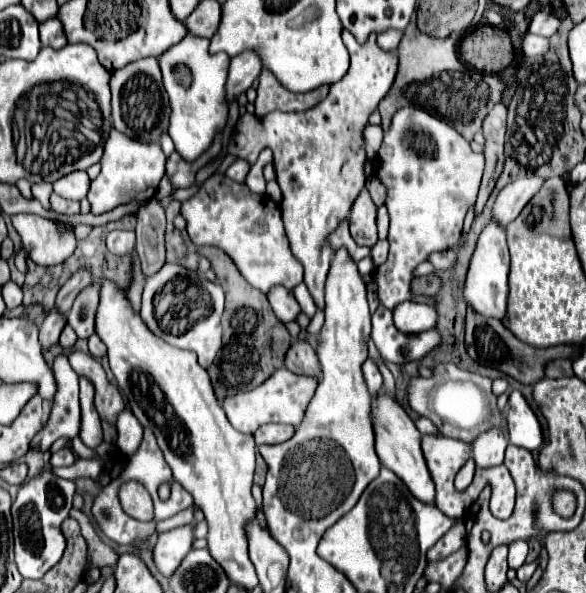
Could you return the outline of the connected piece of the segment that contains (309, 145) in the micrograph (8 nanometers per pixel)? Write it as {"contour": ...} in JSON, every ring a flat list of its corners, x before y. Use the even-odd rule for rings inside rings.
{"contour":[[343,31,343,43,351,55,351,67,339,83,329,87,329,95,307,111,299,113,269,113,265,117,255,117,245,113,239,117,229,143,227,153,255,164,260,152,269,147,273,151,273,165,277,173,277,183,283,193,281,213,289,239,291,253,303,265,303,281,315,299,317,309,323,309,323,289,333,257,333,249,327,237,339,227,343,219,349,217,351,203,357,199,359,191,365,187,365,151,363,151,363,127,367,125,367,115,379,105,383,95,391,89,395,79,395,67,399,59,395,53,379,51,375,35,359,47,349,31]]}

